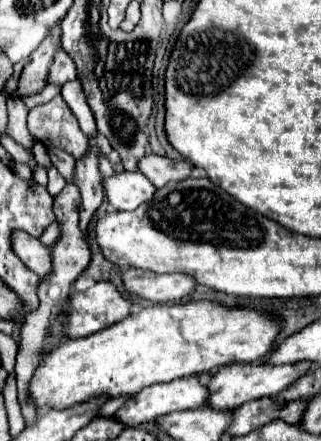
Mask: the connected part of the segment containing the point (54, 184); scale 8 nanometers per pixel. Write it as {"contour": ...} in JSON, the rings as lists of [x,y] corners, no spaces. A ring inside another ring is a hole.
{"contour":[[[55,167],[49,169],[49,183],[47,183],[47,191],[55,197],[61,189],[65,187],[65,179],[59,175],[59,171]]]}

